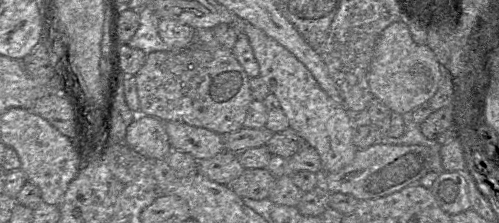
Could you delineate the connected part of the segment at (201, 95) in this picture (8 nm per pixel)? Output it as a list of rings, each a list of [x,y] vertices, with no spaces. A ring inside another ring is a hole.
[[[198,28],[190,44],[184,49],[155,51],[147,54],[145,62],[135,75],[140,111],[163,122],[183,122],[206,128],[218,134],[229,134],[243,127],[250,103],[254,100],[250,77],[234,56],[215,38],[212,29]]]

